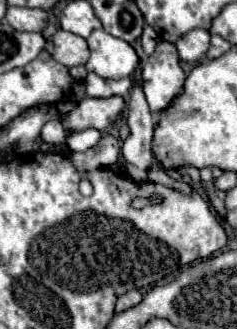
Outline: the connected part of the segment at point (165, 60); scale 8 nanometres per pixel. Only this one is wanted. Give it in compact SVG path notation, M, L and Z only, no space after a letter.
M159 41L155 53L141 65L143 91L153 115L165 111L175 97L183 93L185 73L179 65L179 55L173 43Z

